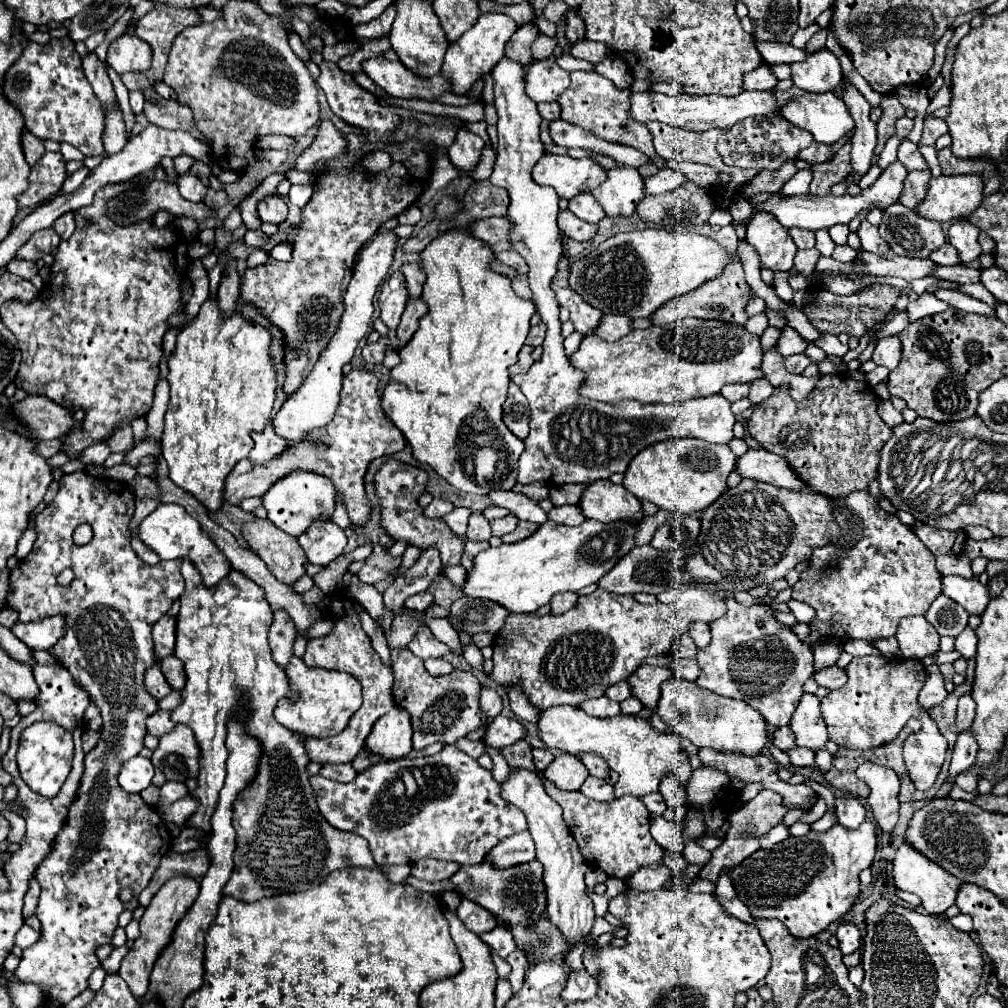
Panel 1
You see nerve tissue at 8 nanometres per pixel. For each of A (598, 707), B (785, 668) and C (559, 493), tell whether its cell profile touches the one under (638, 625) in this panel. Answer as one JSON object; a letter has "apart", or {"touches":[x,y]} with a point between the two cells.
{"A":{"touches":[591,699]},"B":{"touches":[721,615]},"C":"apart"}

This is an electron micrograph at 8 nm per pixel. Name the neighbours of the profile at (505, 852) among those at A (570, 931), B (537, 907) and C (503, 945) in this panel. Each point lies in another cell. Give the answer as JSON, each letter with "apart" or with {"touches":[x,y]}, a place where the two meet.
{"A":{"touches":[533,842]},"B":{"touches":[508,867]},"C":"apart"}

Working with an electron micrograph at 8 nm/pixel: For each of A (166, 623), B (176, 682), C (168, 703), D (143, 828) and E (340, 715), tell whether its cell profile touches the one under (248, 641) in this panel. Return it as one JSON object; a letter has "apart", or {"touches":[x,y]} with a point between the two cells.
{"A":{"touches":[175,634]},"B":{"touches":[184,669]},"C":{"touches":[180,702]},"D":{"touches":[183,578]},"E":{"touches":[284,698]}}

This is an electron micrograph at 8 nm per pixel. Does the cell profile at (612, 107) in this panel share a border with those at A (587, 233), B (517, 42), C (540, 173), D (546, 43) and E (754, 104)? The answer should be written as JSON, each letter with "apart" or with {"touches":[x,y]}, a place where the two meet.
{"A":"apart","B":"apart","C":"apart","D":"apart","E":{"touches":[631,115]}}

